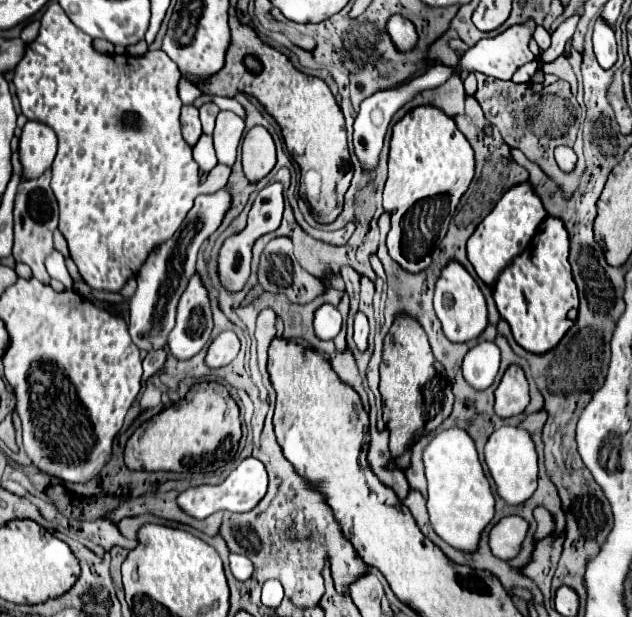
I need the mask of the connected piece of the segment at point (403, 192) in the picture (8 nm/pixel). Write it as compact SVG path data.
M422 105L406 113L396 125L390 141L388 159L388 181L384 187L384 211L392 215L392 229L386 237L386 247L390 257L406 271L418 273L430 265L430 253L438 239L448 231L448 223L456 211L460 197L466 193L474 177L474 151L466 137L458 131L456 123L432 105Z

